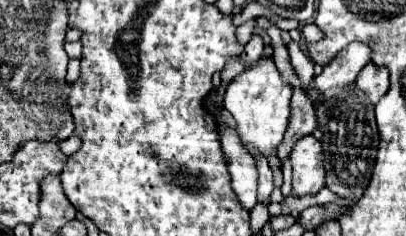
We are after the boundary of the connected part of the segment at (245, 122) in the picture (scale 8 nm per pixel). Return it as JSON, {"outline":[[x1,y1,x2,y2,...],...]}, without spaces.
{"outline":[[261,57,253,67,249,67,243,75,235,77,233,83,229,83,223,107,233,115,237,121,237,133,241,137,241,145,251,155,263,155,273,171,273,183,275,187,283,185,283,173,281,173,281,161,277,157,277,147,283,141,283,135,289,125,291,117,291,89,283,83,275,61,269,57]]}

